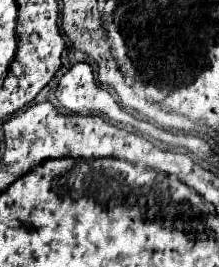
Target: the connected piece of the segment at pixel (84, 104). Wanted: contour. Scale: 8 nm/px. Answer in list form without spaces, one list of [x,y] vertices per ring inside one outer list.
[[[89,63],[73,65],[59,79],[57,99],[71,113],[99,111],[105,113],[103,117],[107,117],[109,121],[119,121],[119,119],[121,123],[133,121],[123,109],[119,109],[115,97],[107,89],[99,87]]]

